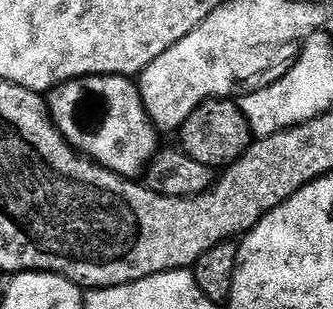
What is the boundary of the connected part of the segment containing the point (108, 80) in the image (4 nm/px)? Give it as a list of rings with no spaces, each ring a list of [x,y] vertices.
[[[93,73],[91,77],[73,77],[71,81],[64,81],[57,86],[49,97],[48,116],[61,137],[83,158],[96,165],[103,165],[118,177],[137,178],[160,151],[159,130],[150,122],[138,86],[131,78],[119,77],[117,73]]]

